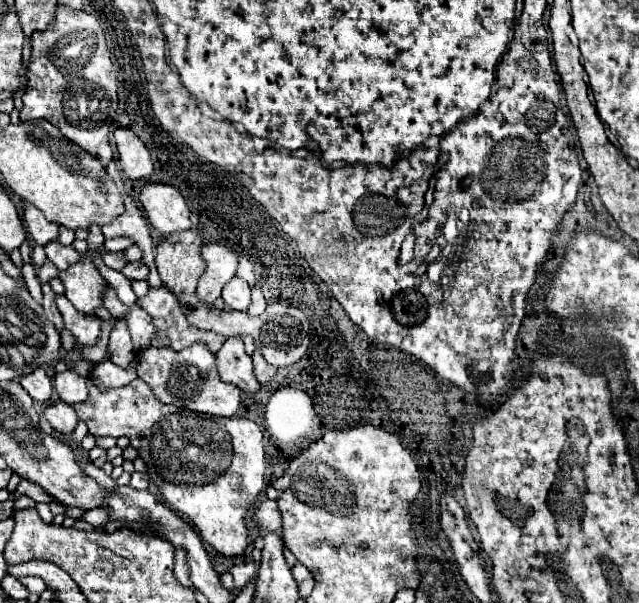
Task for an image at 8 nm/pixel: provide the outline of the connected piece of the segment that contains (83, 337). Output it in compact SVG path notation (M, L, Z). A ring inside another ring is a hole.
M63 295L57 297L57 307L63 315L65 327L77 337L81 347L97 345L97 341L101 337L101 319L99 317L79 313Z

